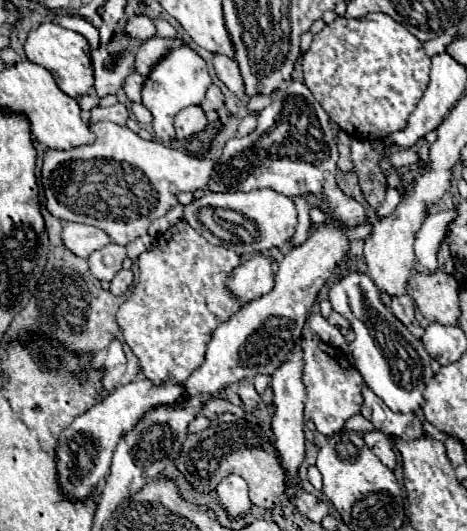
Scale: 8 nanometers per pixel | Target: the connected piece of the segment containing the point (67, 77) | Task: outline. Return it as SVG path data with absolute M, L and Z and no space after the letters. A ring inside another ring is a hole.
M46 22L28 34L24 50L26 50L28 60L38 66L44 66L54 76L58 88L62 92L66 92L68 96L80 98L80 96L88 94L90 88L94 86L94 68L92 68L92 58L90 58L90 46L82 34L66 30L54 22Z

